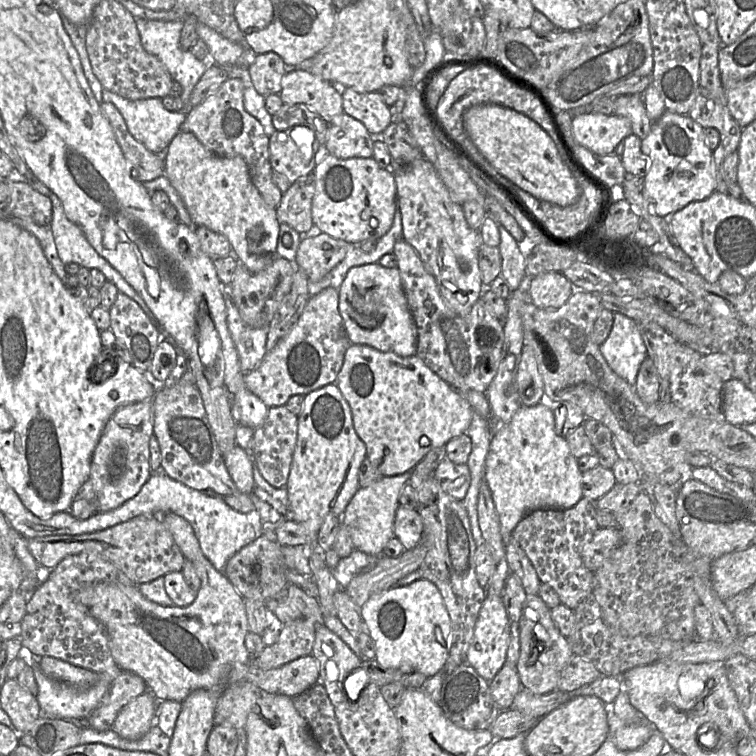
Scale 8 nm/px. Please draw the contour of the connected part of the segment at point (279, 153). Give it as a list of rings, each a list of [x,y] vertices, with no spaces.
[[[300,125],[276,130],[269,144],[273,171],[283,174],[290,184],[314,172],[320,143],[311,128]]]

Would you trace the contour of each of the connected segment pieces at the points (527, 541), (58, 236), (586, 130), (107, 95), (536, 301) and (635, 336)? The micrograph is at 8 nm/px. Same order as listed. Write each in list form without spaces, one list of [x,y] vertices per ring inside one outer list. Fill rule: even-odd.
[[[582,497],[569,509],[540,509],[528,513],[512,532],[539,580],[551,586],[560,602],[573,611],[592,593],[595,585],[594,573],[585,567],[582,551],[599,529],[596,510],[595,501]]]
[[[51,193],[49,198],[52,204],[50,227],[60,260],[64,264],[76,263],[80,267],[98,269],[106,280],[112,282],[120,292],[135,301],[150,319],[155,320],[153,313],[137,291],[97,253],[88,242],[83,230],[66,217],[59,198],[54,193]]]
[[[585,113],[573,115],[572,132],[574,139],[580,145],[598,155],[608,155],[614,153],[619,142],[632,134],[632,127],[629,119],[623,116]]]
[[[103,89],[102,102],[112,103],[121,113],[130,134],[142,143],[150,152],[163,155],[173,138],[181,131],[187,111],[168,111],[160,98],[147,98],[141,100],[129,100]]]
[[[546,272],[530,279],[530,301],[538,308],[557,310],[576,288],[561,272]]]
[[[614,313],[614,322],[600,351],[610,368],[634,386],[642,362],[648,357],[639,325],[621,313]]]

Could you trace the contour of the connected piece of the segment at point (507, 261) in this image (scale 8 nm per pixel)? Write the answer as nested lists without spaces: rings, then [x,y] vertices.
[[[497,223],[497,227],[500,233],[501,275],[507,281],[511,294],[526,276],[526,240],[524,237],[517,242],[501,224]]]

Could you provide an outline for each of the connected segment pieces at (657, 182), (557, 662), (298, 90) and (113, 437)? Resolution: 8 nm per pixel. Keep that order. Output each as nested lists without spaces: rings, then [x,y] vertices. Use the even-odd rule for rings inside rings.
[[[666,110],[658,120],[652,123],[649,134],[641,140],[641,151],[649,161],[641,193],[648,201],[651,212],[661,217],[673,215],[691,202],[708,198],[715,191],[713,151],[707,145],[704,128],[687,114],[681,115]]]
[[[527,595],[519,621],[520,653],[516,668],[521,687],[534,694],[547,694],[558,690],[563,669],[573,656],[567,639],[551,619],[548,606],[538,595]]]
[[[307,69],[285,73],[280,97],[284,104],[304,104],[331,123],[344,113],[342,90]]]
[[[153,398],[115,409],[102,429],[93,451],[89,477],[77,497],[91,502],[97,512],[115,509],[134,497],[152,473],[149,440],[153,433]]]

